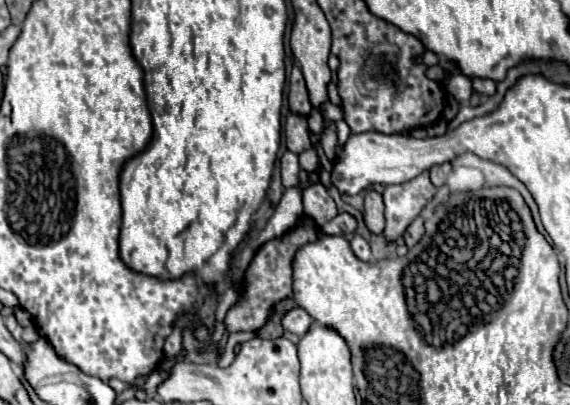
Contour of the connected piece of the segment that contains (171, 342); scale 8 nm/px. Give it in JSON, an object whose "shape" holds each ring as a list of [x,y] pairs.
{"shape":[[[177,327],[173,328],[170,336],[164,342],[164,355],[166,358],[175,357],[182,349],[183,330]]]}

